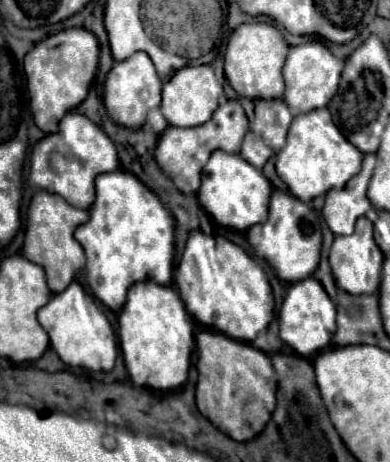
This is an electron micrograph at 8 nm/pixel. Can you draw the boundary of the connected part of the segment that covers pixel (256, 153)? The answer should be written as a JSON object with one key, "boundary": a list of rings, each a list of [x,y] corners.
{"boundary":[[[247,131],[239,155],[245,157],[245,161],[249,161],[253,167],[261,169],[265,165],[265,161],[273,155],[273,151],[261,141],[261,137],[257,137],[253,131]]]}

